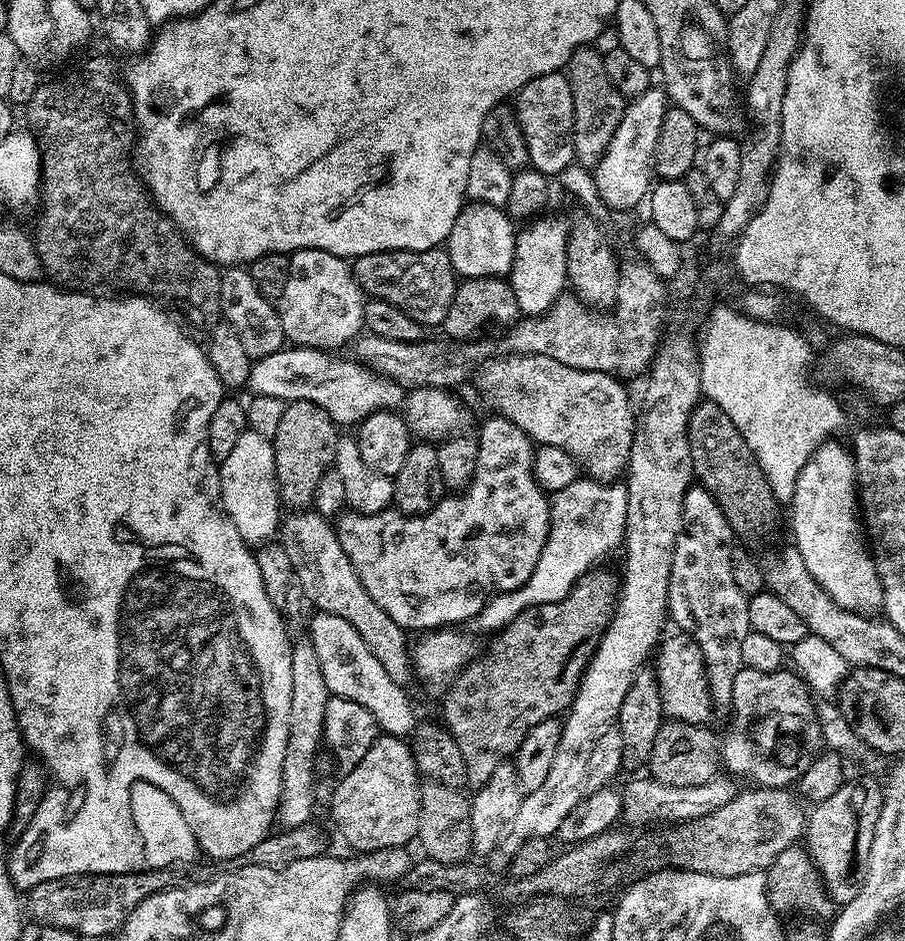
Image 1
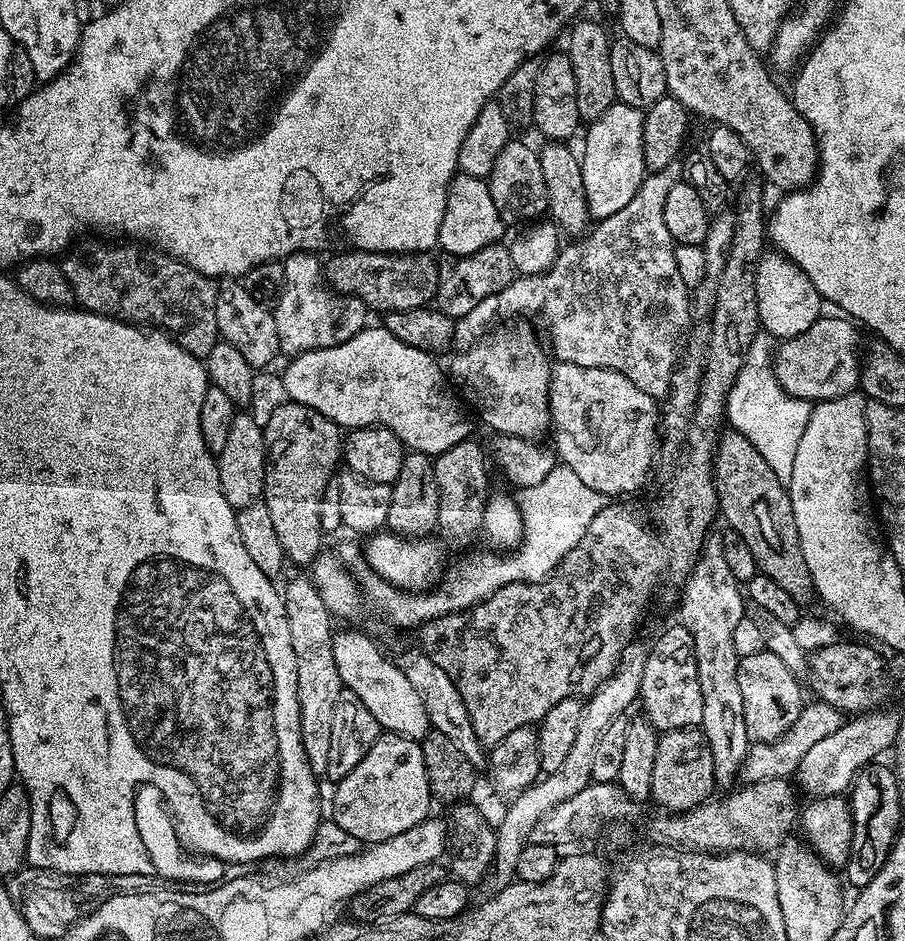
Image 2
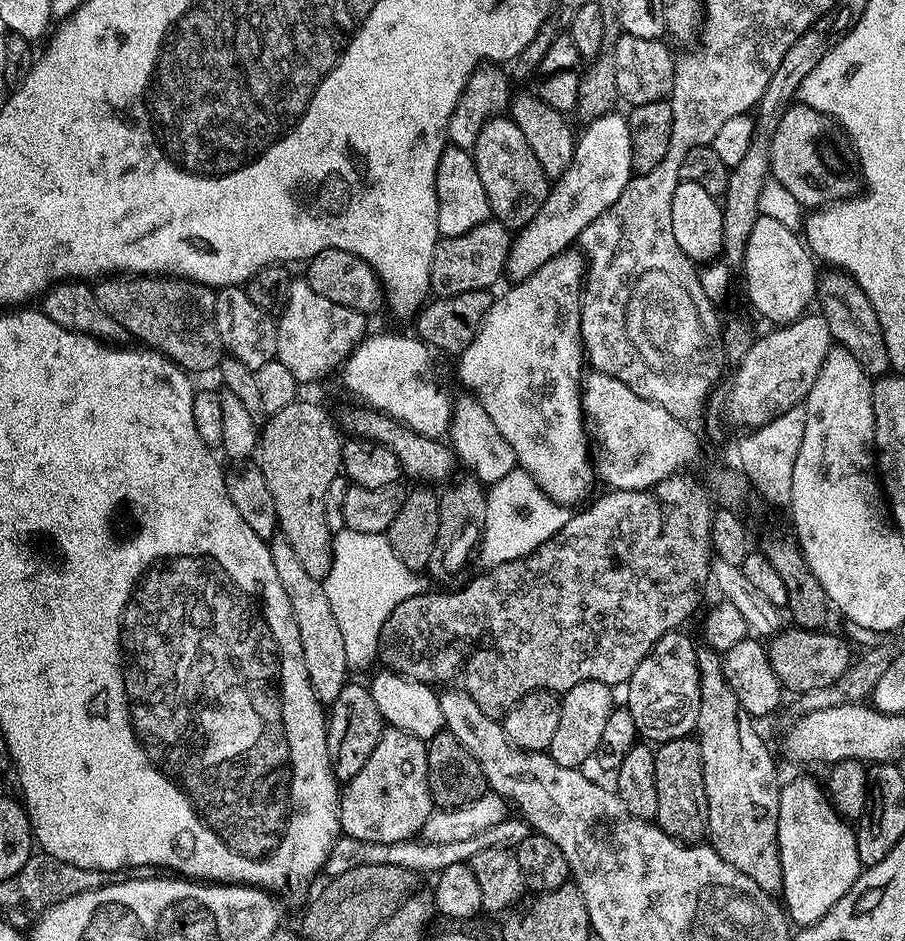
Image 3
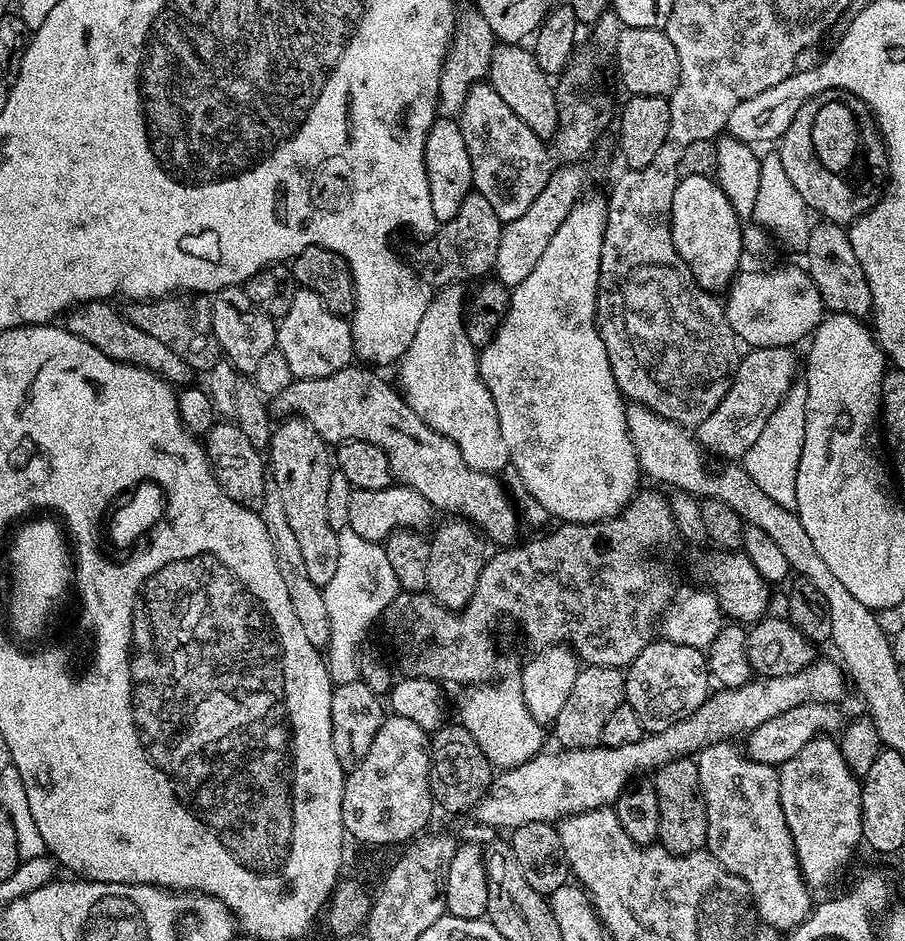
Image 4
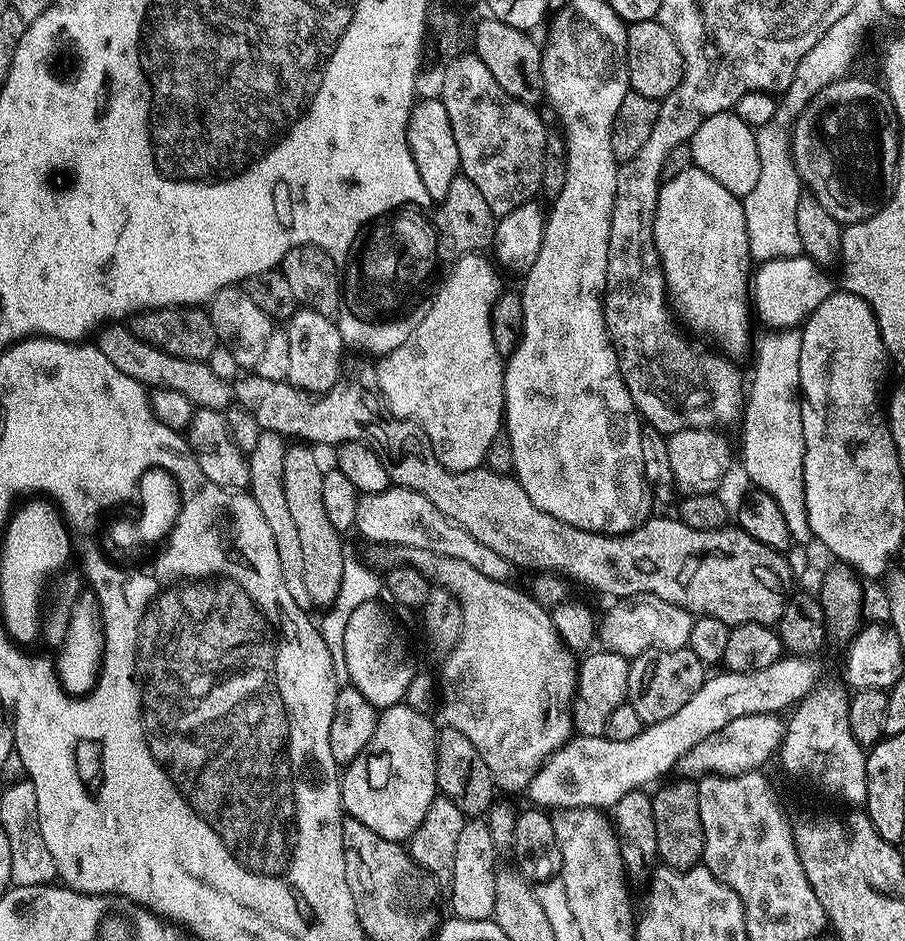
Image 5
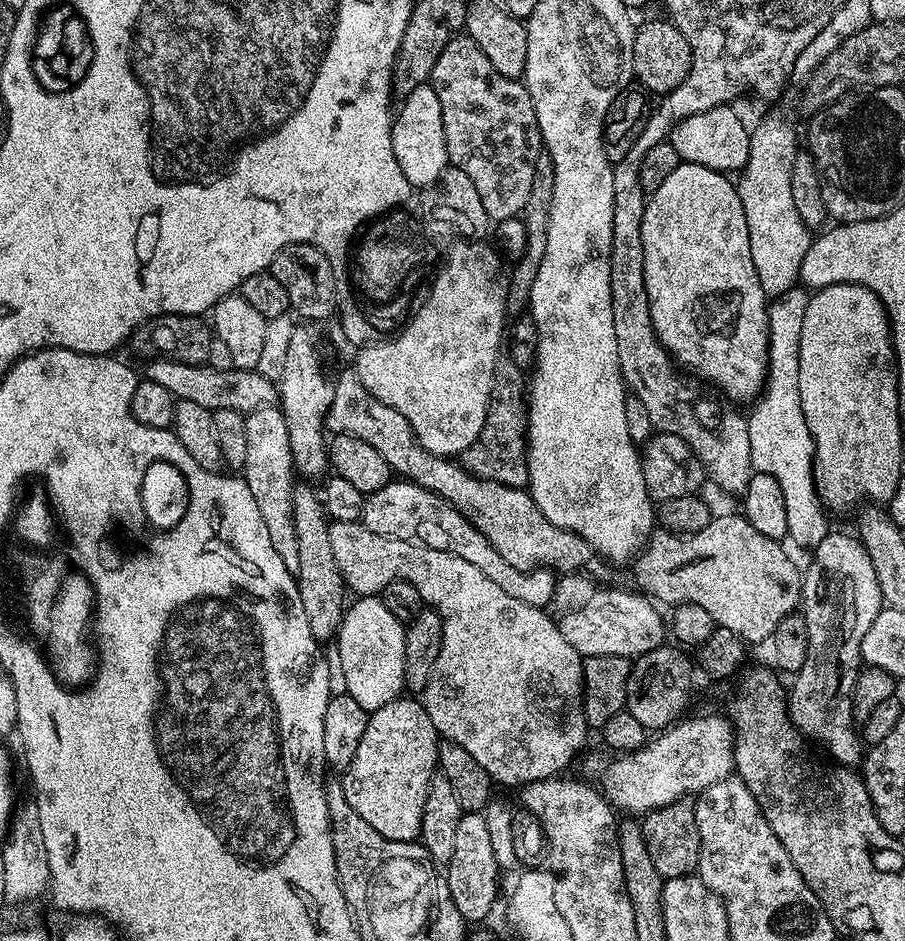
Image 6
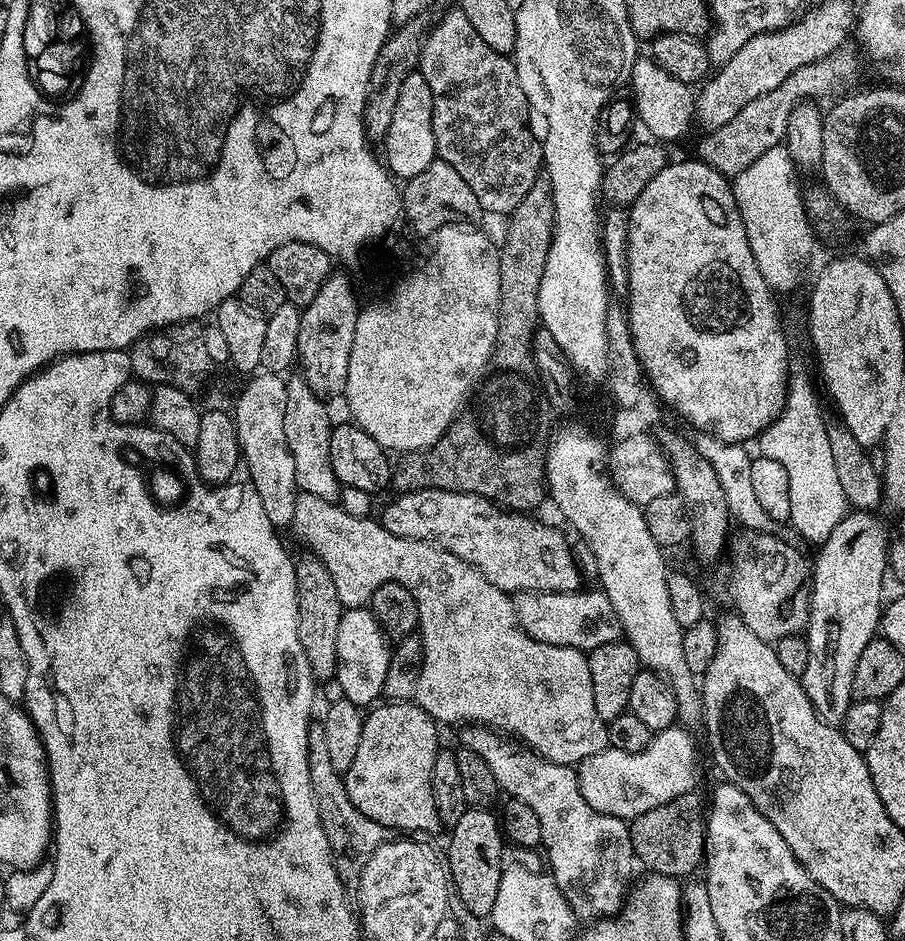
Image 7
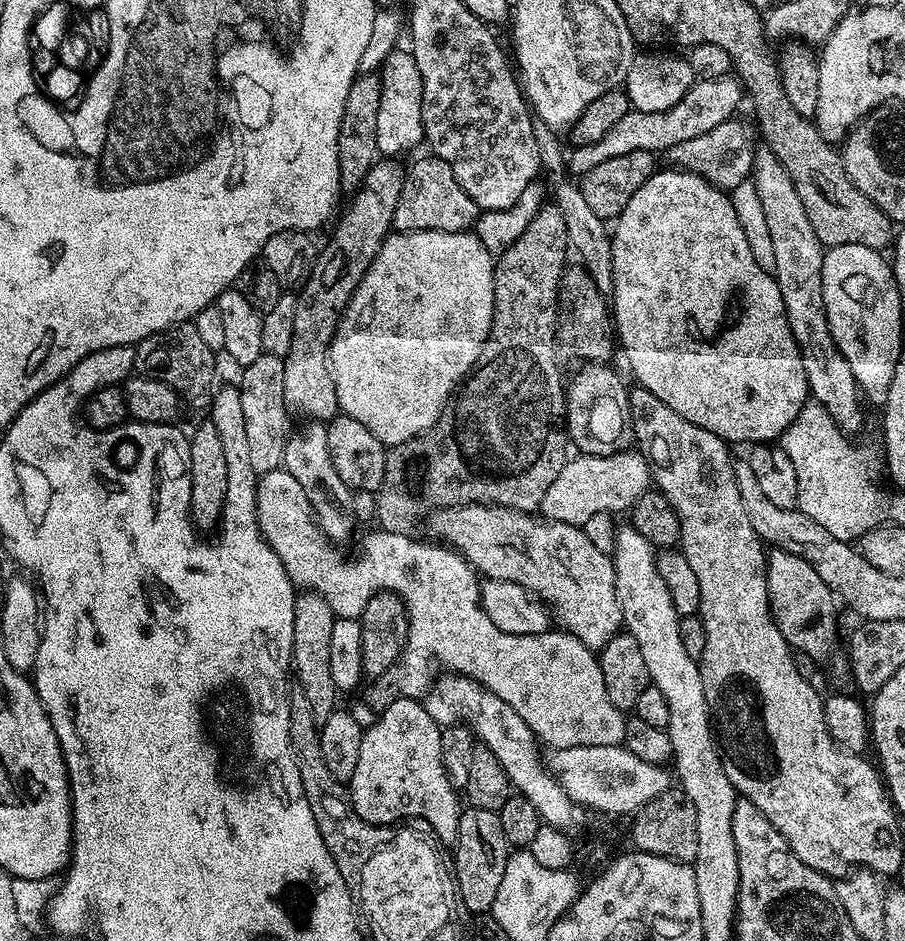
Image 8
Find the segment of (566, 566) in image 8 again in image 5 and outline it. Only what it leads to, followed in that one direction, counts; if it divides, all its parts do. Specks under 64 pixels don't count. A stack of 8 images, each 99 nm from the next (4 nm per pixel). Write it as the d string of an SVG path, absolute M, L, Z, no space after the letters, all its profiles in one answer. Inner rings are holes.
M390 486L384 492L378 494L363 493L357 502L357 518L354 528L356 532L360 531L369 540L369 545L372 546L430 550L436 556L458 558L462 562L474 566L474 570L478 570L478 574L486 574L486 578L502 581L509 579L510 565L506 558L502 558L502 554L494 554L494 550L490 550L490 546L482 546L482 542L478 542L478 538L466 534L466 530L462 530L462 526L458 526L453 520L446 518L442 514L442 510L438 510L438 506L434 506L434 502L430 502L430 498L418 494L413 488Z

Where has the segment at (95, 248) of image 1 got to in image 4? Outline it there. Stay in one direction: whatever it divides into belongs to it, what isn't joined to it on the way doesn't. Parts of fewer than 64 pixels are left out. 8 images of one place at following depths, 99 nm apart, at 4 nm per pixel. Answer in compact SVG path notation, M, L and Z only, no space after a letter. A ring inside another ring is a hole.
M169 294L158 300L137 300L127 306L126 315L131 324L151 334L157 342L162 342L162 346L174 350L174 354L178 354L178 358L197 373L208 372L210 366L222 359L218 338L214 338L212 301L207 295Z

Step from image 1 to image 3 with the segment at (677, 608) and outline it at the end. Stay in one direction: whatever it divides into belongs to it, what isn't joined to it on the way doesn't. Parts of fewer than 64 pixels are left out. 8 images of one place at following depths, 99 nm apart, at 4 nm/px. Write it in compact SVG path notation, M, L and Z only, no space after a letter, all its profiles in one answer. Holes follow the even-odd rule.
M700 646L696 649L698 662L698 682L700 683L700 705L695 735L702 750L702 778L706 786L708 803L708 830L711 847L734 870L742 870L746 878L758 882L762 890L776 894L782 889L782 862L778 854L778 802L782 779L776 773L776 764L772 761L772 752L764 745L760 732L756 729L757 721L738 702L738 694L730 690L724 673L724 661L721 653L715 649Z

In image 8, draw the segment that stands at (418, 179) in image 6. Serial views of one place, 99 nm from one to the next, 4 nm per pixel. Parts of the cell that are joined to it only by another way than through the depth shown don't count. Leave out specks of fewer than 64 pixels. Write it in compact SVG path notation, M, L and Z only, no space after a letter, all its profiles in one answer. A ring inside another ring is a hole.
M411 51L389 53L378 72L380 101L376 126L376 151L384 158L400 158L403 152L421 146L424 140L422 122L422 77Z

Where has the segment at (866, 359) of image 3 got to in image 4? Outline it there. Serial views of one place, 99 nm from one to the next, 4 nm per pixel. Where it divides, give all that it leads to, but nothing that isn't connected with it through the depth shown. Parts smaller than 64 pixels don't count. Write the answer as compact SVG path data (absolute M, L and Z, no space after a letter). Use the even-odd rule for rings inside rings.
M813 223L808 229L806 271L808 277L814 282L825 309L829 313L840 312L853 317L867 317L872 310L870 286L866 282L866 274L854 254L854 246L850 242L847 231L839 224L816 223Z

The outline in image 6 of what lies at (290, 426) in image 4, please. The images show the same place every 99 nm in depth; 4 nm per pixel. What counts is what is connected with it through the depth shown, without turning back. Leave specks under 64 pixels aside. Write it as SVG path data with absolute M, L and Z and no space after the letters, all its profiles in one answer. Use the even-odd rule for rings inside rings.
M297 483L292 489L292 501L294 502L294 534L298 534L298 570L294 573L296 585L302 598L302 610L306 610L306 622L310 626L310 634L321 642L331 641L339 633L340 623L344 617L346 599L346 585L344 576L338 570L338 562L334 562L334 554L330 550L330 520L325 513L323 499L318 492L306 485Z

